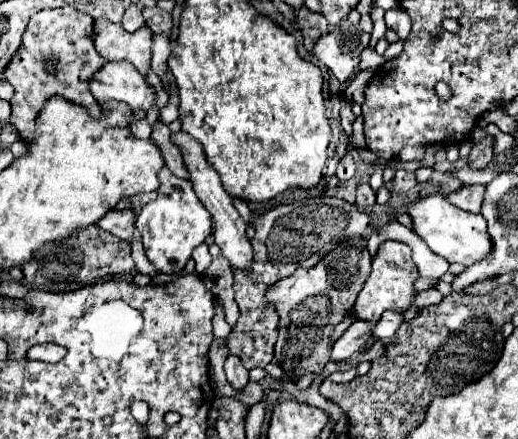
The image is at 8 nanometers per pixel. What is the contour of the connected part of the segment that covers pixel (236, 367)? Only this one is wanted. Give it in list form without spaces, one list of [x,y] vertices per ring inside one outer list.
[[[228,355],[226,357],[226,363],[224,363],[224,371],[226,371],[226,379],[228,383],[238,391],[238,389],[244,389],[244,385],[248,383],[248,371],[244,369],[242,361],[234,355]]]

